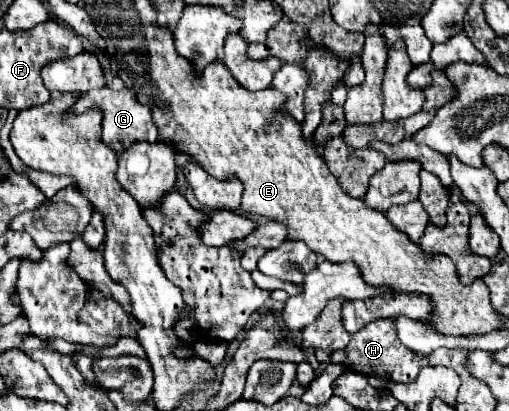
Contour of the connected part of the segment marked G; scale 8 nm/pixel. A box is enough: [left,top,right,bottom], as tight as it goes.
[75,88,159,152]

